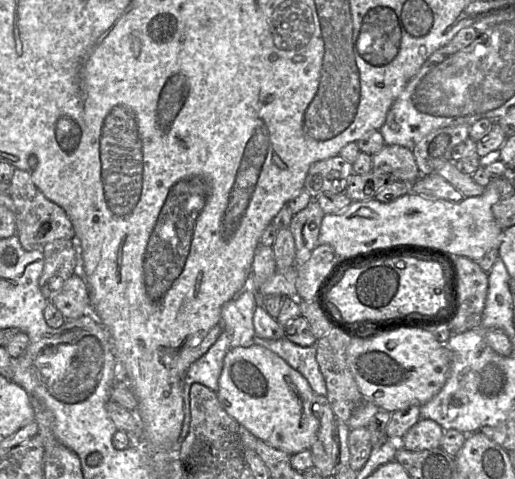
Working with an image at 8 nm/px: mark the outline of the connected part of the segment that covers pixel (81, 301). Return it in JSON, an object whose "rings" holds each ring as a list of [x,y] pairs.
{"rings":[[[81,273],[69,277],[51,302],[65,319],[77,319],[91,312],[89,287]]]}

